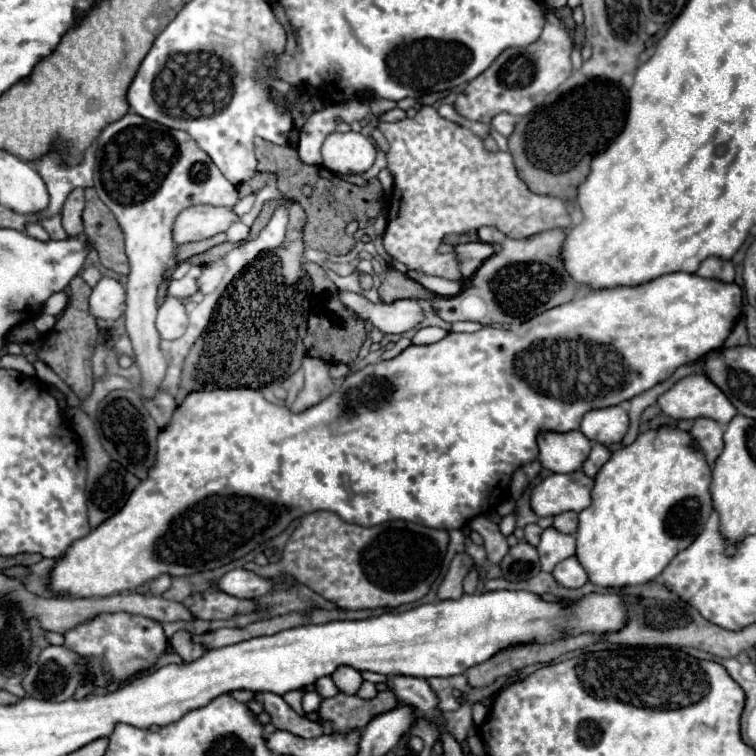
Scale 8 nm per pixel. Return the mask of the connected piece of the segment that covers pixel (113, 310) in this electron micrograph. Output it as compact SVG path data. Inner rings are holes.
M102 276L90 296L90 312L96 318L118 320L124 314L124 284L116 278Z

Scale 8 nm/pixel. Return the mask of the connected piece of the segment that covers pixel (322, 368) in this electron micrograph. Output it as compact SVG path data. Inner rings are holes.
M306 356L302 362L302 368L304 368L304 388L300 390L294 404L290 406L292 412L304 412L306 408L318 404L320 400L324 400L336 390L328 374L328 362Z

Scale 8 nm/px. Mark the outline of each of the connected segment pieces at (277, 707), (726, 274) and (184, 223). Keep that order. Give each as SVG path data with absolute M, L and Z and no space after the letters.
M256 694L256 700L264 704L266 712L272 716L272 724L278 730L286 730L292 732L300 738L316 738L322 736L322 726L316 722L308 722L308 718L298 716L286 702L282 696L278 694Z
M710 256L700 264L696 274L702 278L716 278L722 282L732 282L734 280L734 264L732 264L732 260L722 260L722 258Z
M192 206L176 218L174 238L178 244L198 242L226 232L238 220L238 214L230 206Z

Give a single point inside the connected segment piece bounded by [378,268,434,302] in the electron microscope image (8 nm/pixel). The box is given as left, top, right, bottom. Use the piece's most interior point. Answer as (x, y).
(396, 285)

